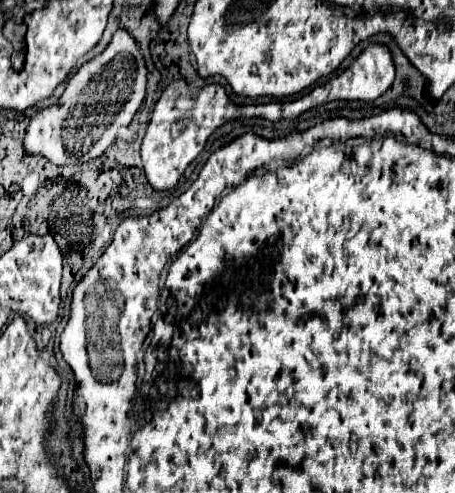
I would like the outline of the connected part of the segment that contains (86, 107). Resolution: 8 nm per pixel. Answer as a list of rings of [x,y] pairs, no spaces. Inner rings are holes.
[[[119,27],[111,39],[111,43],[107,45],[107,49],[93,57],[91,61],[87,61],[67,83],[67,89],[63,93],[63,97],[59,99],[57,105],[51,107],[43,107],[37,115],[31,117],[27,133],[23,137],[23,147],[27,153],[31,155],[45,155],[51,163],[55,165],[77,165],[77,163],[89,163],[97,157],[101,157],[117,139],[121,129],[127,129],[133,115],[141,109],[143,99],[145,99],[145,91],[147,91],[147,65],[145,65],[145,57],[141,55],[139,43],[135,41],[135,37]]]

